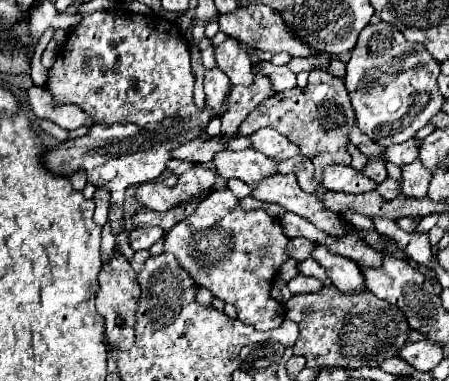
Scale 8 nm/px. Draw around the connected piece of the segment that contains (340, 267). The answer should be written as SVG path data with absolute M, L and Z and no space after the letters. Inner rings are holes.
M317 244L313 258L327 270L327 276L331 278L333 286L339 288L343 294L363 292L365 290L365 276L359 266L355 266L349 258L339 258L331 254L329 250L323 250L323 246Z

